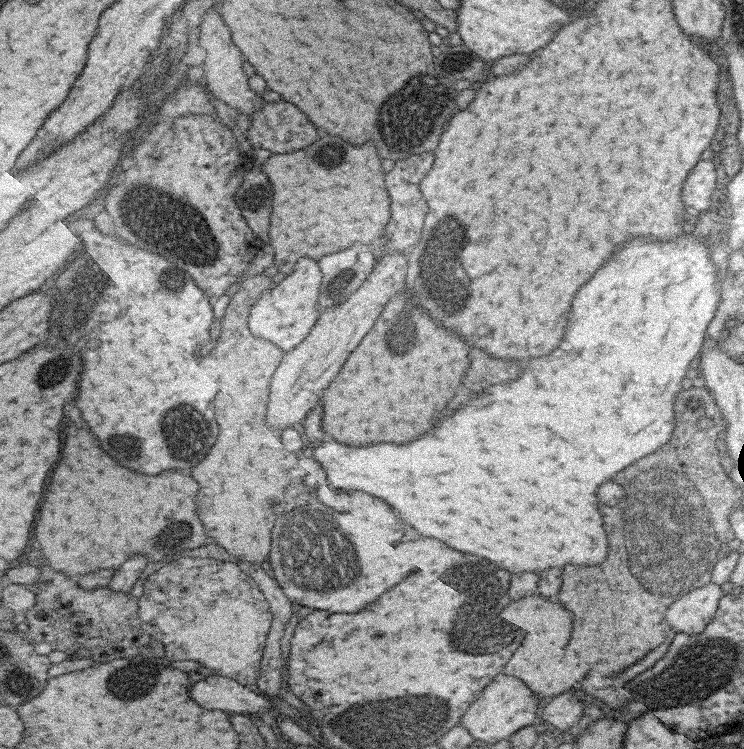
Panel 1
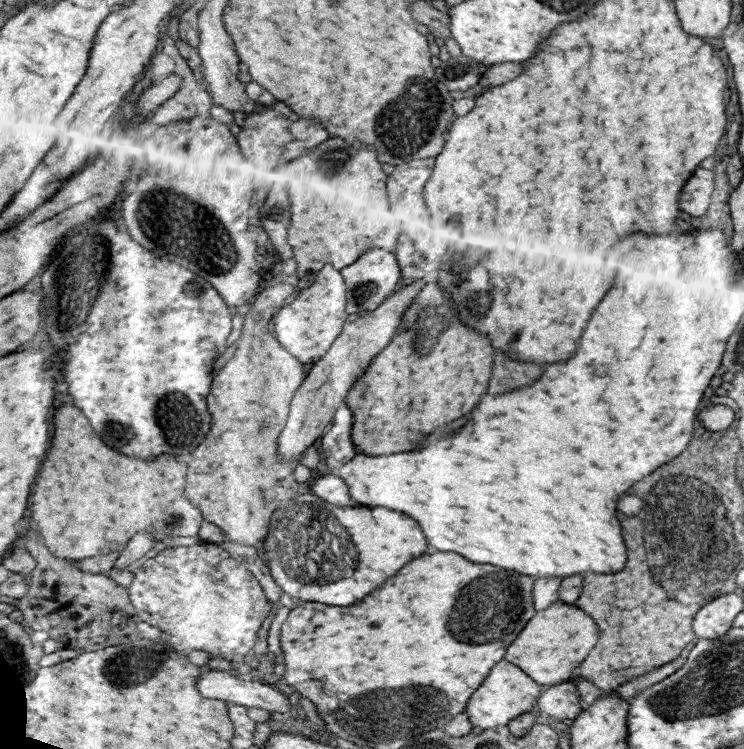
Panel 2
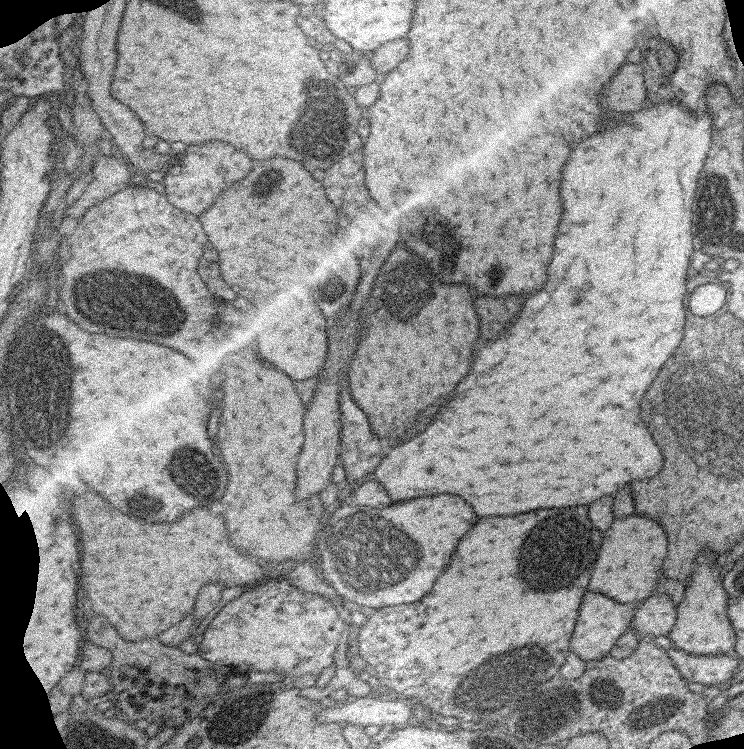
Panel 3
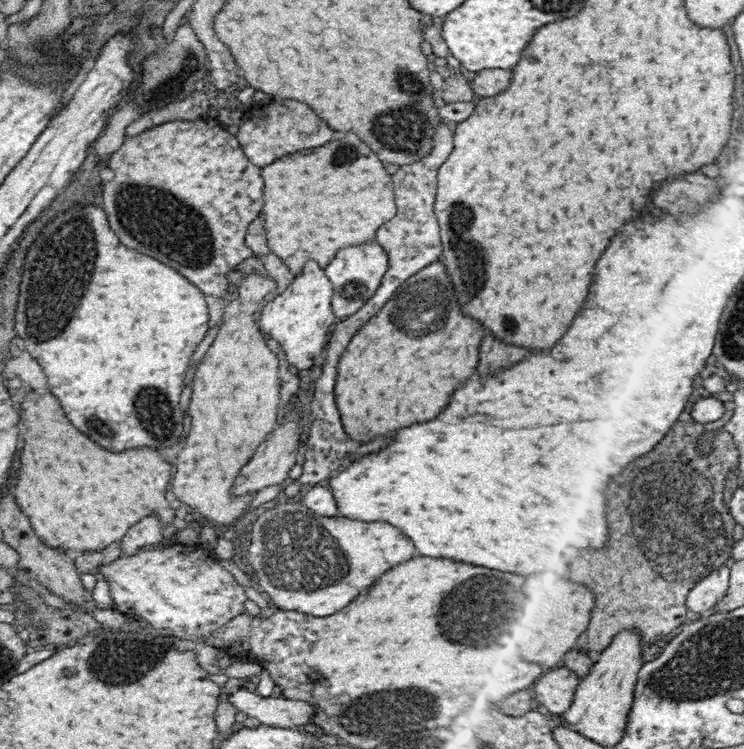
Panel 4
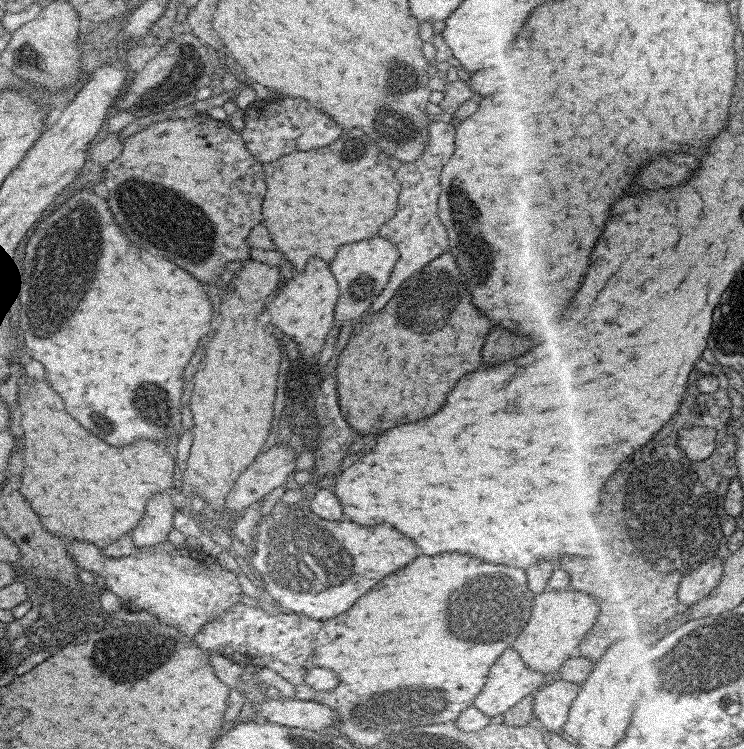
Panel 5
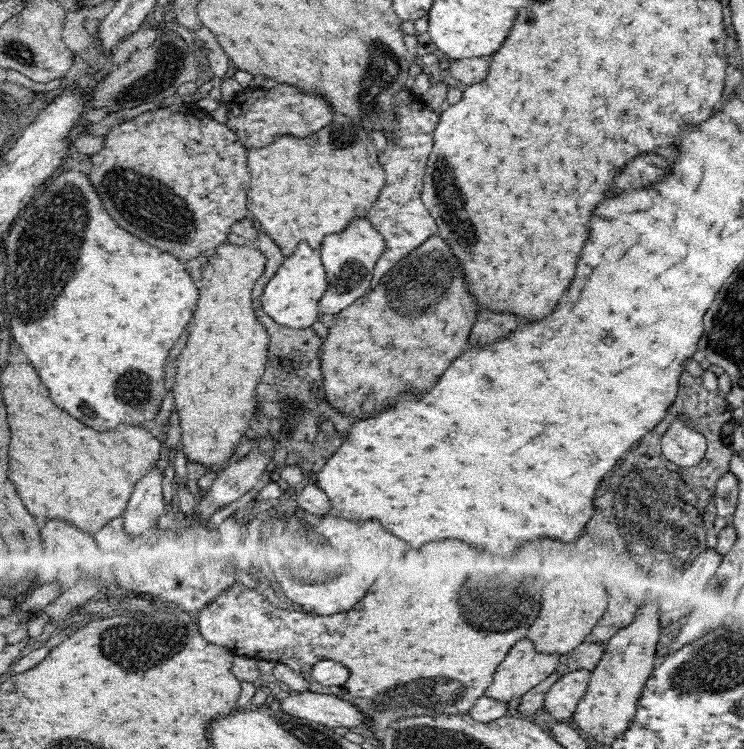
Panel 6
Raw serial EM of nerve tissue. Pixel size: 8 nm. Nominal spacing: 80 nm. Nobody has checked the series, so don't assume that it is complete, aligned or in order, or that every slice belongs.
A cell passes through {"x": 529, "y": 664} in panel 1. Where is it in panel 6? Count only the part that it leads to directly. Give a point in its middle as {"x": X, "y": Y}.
{"x": 570, "y": 607}

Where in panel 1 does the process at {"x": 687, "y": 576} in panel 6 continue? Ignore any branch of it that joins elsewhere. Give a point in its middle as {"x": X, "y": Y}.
{"x": 688, "y": 615}

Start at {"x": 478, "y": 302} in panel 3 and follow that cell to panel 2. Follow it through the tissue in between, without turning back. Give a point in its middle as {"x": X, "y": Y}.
{"x": 507, "y": 375}

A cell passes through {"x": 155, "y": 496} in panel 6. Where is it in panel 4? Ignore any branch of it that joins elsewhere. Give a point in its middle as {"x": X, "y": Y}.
{"x": 149, "y": 531}

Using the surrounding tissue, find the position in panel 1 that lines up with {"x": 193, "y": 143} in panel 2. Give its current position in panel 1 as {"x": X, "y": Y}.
{"x": 190, "y": 132}

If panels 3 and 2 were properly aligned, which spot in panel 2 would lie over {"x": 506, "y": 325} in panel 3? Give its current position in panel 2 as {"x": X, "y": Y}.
{"x": 517, "y": 377}

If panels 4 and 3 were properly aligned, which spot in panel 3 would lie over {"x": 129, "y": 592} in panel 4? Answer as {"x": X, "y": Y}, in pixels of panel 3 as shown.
{"x": 222, "y": 646}

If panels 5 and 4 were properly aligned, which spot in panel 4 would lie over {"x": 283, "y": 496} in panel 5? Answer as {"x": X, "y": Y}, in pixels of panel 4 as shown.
{"x": 277, "y": 495}

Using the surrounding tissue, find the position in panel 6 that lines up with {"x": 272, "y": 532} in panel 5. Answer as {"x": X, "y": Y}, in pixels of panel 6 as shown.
{"x": 259, "y": 525}

